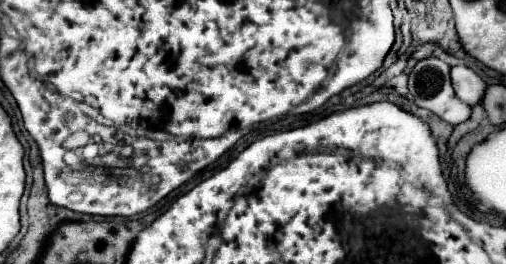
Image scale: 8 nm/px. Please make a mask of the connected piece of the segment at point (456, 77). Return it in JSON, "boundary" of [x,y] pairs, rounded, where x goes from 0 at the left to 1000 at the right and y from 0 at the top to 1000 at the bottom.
{"boundary":[[[895,250],[891,258],[891,311],[895,311],[903,371],[927,402],[947,394],[947,379],[955,364],[955,333],[962,333],[962,318],[951,303],[951,288],[943,288],[923,250]]]}

